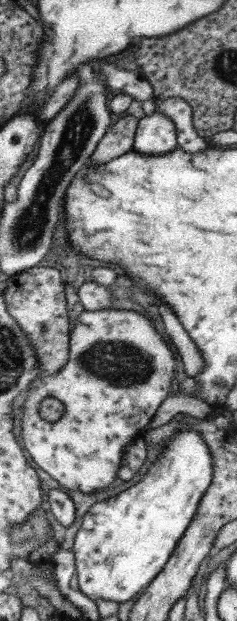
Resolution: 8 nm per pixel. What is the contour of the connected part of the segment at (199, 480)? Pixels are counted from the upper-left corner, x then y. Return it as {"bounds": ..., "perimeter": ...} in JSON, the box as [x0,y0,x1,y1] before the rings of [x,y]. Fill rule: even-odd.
{"bounds":[71,426,212,604],"perimeter":[[[183,426],[164,444],[159,457],[147,468],[141,480],[108,499],[96,501],[82,516],[82,525],[75,534],[71,548],[80,592],[93,601],[113,600],[118,604],[143,592],[144,587],[164,567],[169,555],[173,554],[211,479],[212,456],[209,447],[197,431]]]}

